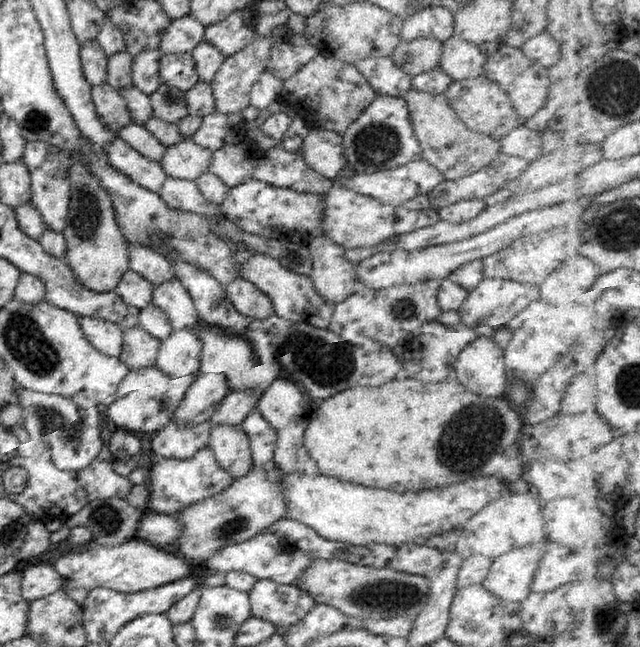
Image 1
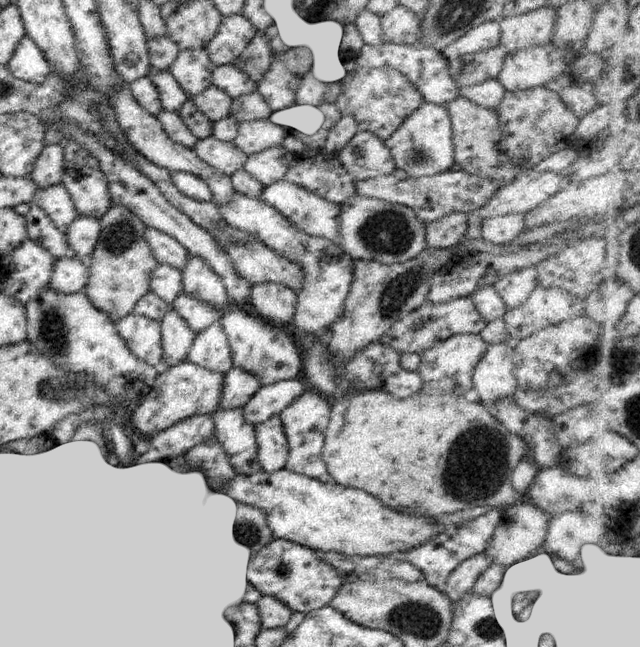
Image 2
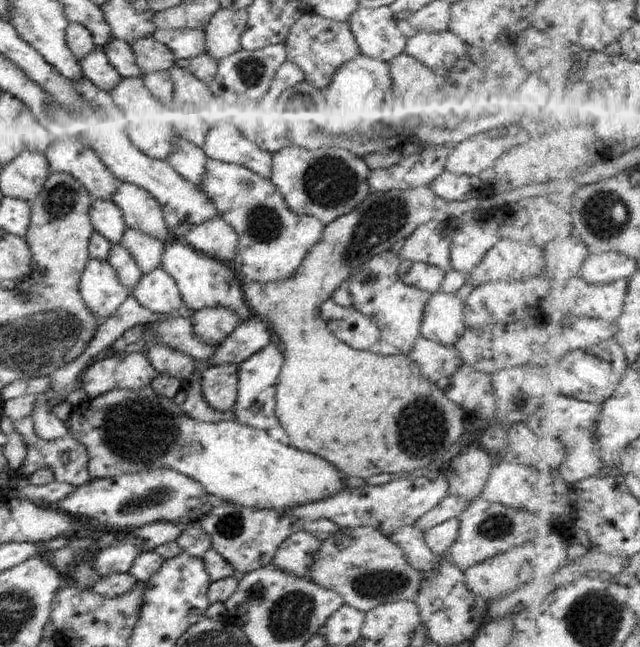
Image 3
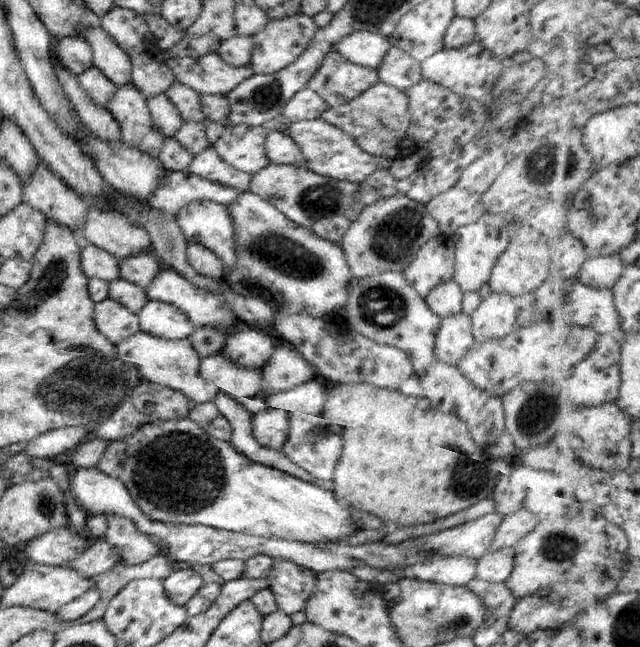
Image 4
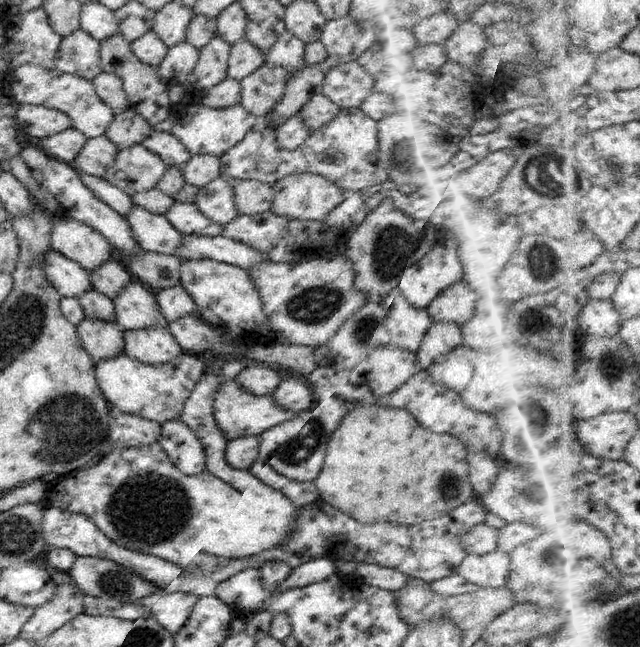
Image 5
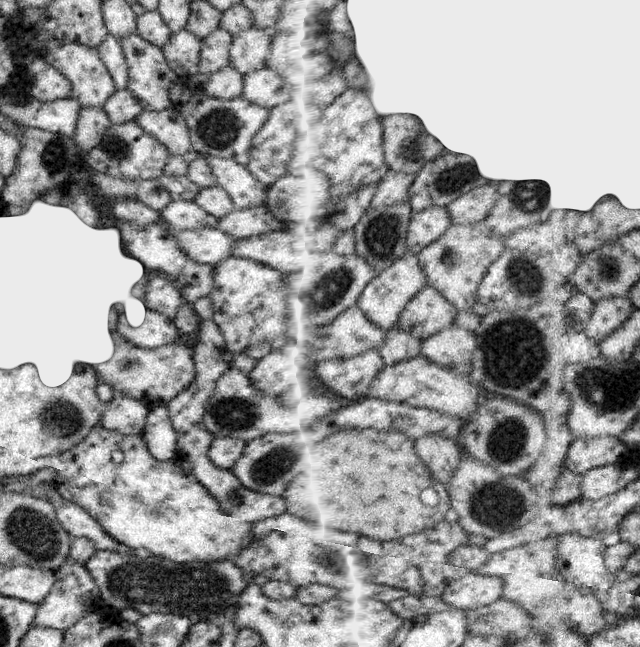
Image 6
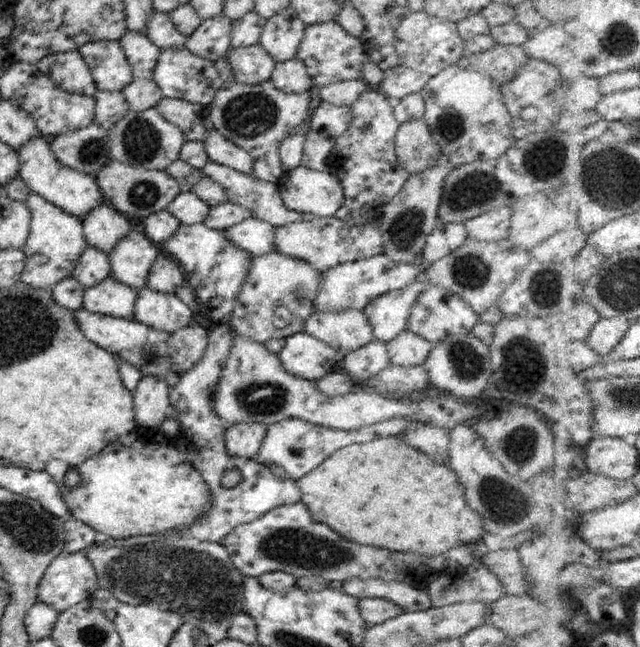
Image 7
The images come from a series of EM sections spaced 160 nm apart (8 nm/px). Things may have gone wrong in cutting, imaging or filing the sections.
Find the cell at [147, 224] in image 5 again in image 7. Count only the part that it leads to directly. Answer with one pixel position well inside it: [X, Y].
[256, 237]

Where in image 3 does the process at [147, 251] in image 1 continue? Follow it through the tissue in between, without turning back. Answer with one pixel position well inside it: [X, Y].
[69, 156]

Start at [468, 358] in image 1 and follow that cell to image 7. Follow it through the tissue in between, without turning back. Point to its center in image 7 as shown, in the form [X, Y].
[408, 350]

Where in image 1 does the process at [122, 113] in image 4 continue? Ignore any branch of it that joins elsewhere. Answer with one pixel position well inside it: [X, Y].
[187, 162]

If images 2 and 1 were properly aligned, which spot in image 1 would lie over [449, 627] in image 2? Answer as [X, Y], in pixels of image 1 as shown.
[445, 607]

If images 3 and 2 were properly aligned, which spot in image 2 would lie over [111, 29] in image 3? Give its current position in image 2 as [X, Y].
[168, 77]

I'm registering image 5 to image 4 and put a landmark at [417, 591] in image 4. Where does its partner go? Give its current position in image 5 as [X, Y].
[406, 589]

